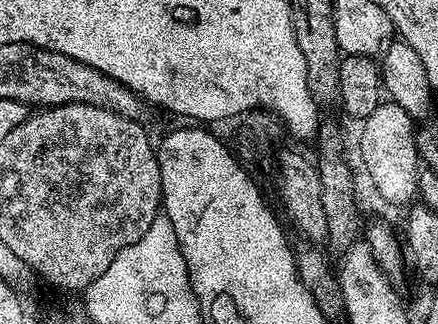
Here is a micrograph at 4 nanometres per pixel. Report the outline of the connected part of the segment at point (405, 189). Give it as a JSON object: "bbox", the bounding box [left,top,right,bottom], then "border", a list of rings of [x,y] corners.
{"bbox":[359,102,421,205],"border":[[[383,102],[360,125],[359,148],[367,176],[376,192],[391,204],[408,205],[417,193],[421,159],[417,150],[417,128],[413,117],[392,102]]]}

